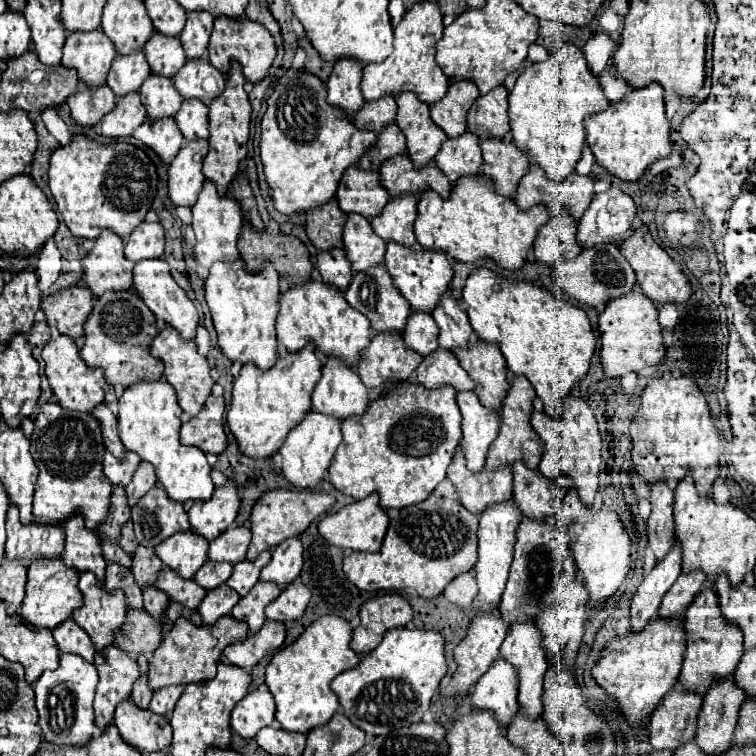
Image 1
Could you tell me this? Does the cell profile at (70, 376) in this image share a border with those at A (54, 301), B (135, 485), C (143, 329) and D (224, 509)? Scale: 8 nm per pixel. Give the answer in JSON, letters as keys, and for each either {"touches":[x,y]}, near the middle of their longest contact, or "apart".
{"A":{"touches":[67,334]},"B":"apart","C":{"touches":[91,367]},"D":"apart"}

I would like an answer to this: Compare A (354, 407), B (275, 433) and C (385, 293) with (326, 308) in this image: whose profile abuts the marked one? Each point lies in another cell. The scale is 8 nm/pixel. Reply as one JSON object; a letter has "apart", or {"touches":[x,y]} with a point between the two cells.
{"A":{"touches":[344,360]},"B":{"touches":[301,347]},"C":{"touches":[359,311]}}

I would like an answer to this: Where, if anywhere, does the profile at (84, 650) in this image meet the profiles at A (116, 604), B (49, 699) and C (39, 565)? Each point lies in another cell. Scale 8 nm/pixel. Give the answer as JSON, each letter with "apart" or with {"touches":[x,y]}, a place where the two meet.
{"A":{"touches":[85,632]},"B":{"touches":[79,656]},"C":{"touches":[62,622]}}

